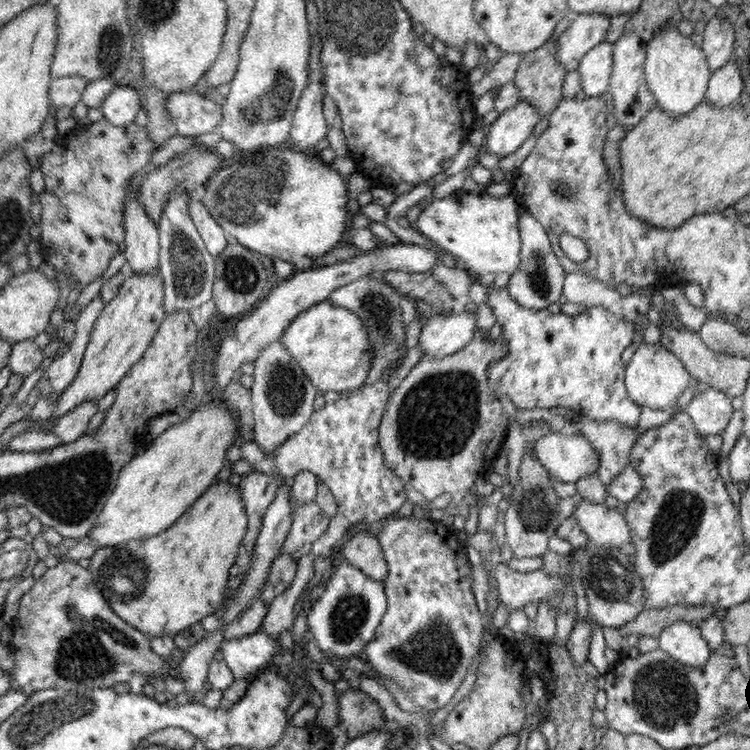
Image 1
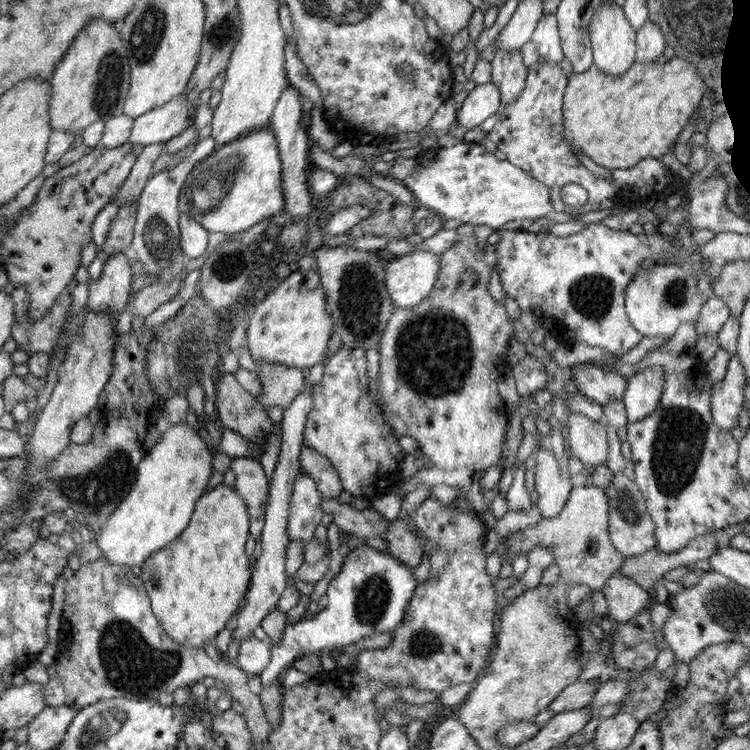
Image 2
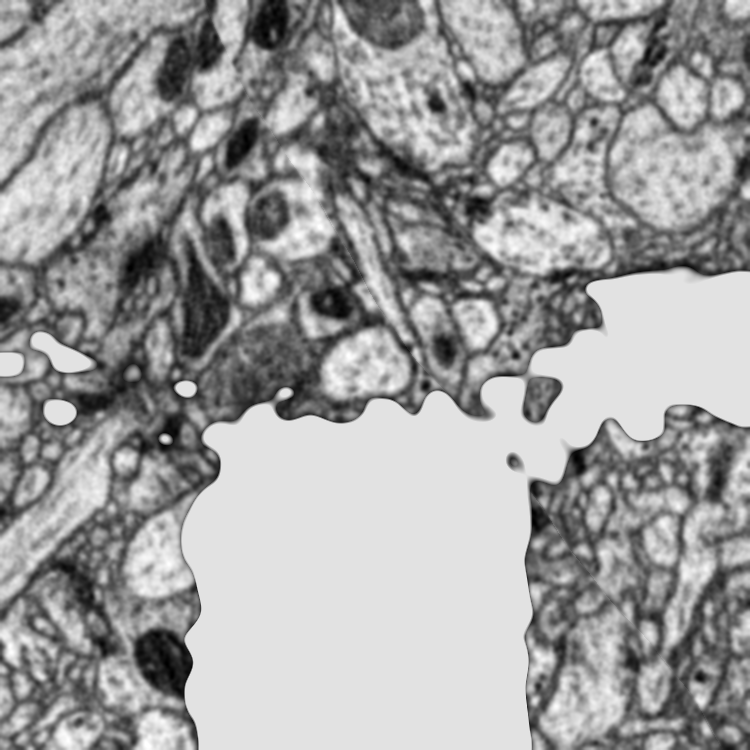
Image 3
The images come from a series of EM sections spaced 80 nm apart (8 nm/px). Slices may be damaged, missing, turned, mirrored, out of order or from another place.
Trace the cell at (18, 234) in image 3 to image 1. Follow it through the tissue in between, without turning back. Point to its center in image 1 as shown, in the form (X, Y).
(5, 93)

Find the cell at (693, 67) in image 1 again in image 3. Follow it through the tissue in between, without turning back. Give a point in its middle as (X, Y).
(685, 99)

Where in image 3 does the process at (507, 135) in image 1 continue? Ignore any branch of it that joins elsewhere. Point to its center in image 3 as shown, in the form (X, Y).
(513, 158)

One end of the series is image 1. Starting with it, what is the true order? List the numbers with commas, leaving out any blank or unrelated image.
1, 2, 3

